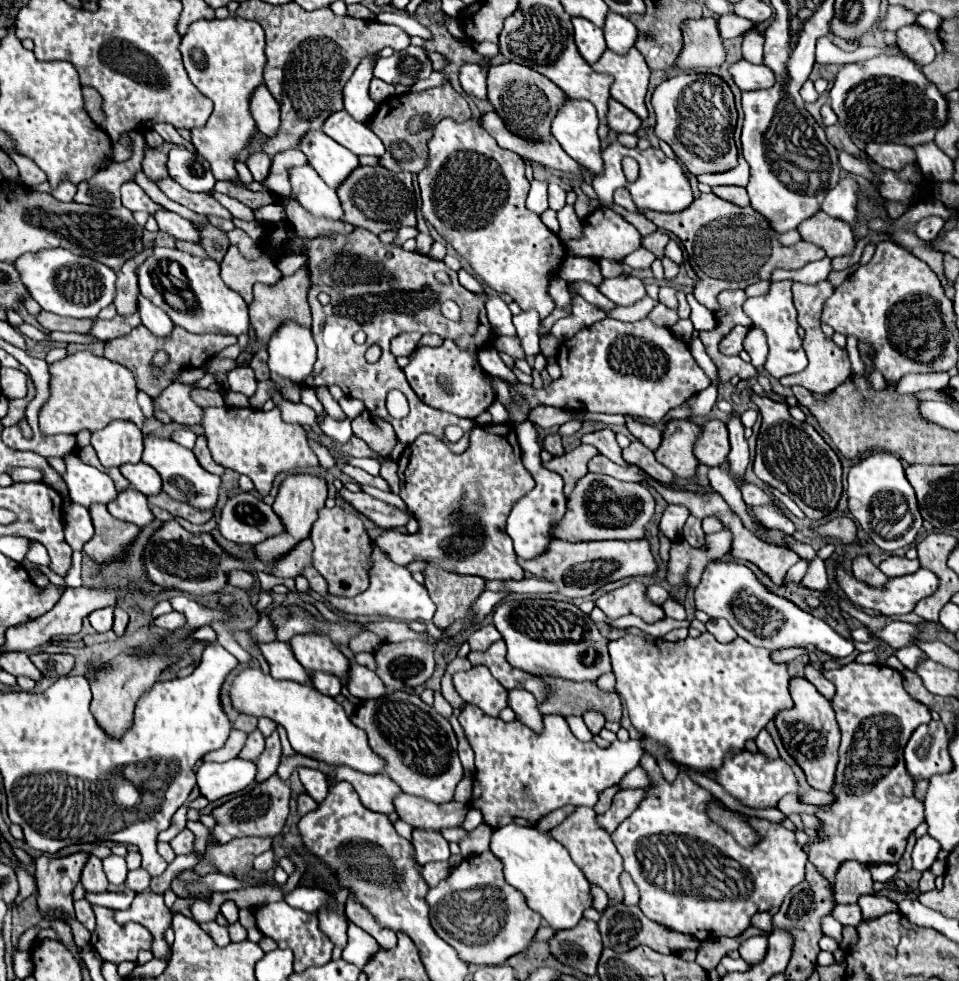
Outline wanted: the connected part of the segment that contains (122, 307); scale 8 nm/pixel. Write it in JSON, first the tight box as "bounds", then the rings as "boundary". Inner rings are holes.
{"bounds":[114,248,150,316],"boundary":[[[146,248],[140,256],[134,256],[132,260],[128,260],[128,264],[124,264],[118,270],[118,282],[116,282],[118,294],[116,294],[114,306],[120,316],[130,316],[136,312],[136,296],[140,290],[138,290],[138,280],[136,280],[134,270],[136,270],[136,264],[140,264],[140,260],[144,260],[148,250],[150,248]]]}

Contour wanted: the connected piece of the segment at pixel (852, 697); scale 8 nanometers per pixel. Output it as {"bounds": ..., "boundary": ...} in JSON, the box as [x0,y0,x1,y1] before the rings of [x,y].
{"bounds":[806,662,932,886],"boundary":[[[850,662],[838,670],[824,670],[824,676],[836,686],[836,696],[832,700],[832,706],[842,732],[842,742],[840,742],[836,780],[830,792],[834,800],[816,812],[816,818],[822,822],[822,826],[816,830],[818,840],[806,846],[806,854],[808,854],[808,862],[814,864],[814,868],[820,874],[824,874],[832,886],[836,870],[846,860],[856,860],[866,866],[880,862],[896,864],[906,850],[908,836],[924,822],[922,802],[916,800],[912,794],[914,778],[908,774],[904,764],[904,746],[910,740],[912,732],[918,726],[928,724],[932,718],[930,718],[930,710],[904,690],[902,674],[888,666]]]}

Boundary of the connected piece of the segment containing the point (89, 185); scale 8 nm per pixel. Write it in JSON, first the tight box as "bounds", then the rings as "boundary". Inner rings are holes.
{"bounds":[74,132,144,208],"boundary":[[[128,132],[132,142],[132,158],[130,162],[110,164],[106,170],[96,172],[92,178],[78,184],[78,192],[74,196],[76,202],[100,206],[100,208],[120,208],[120,186],[128,180],[134,180],[134,174],[140,170],[140,162],[144,158],[144,136],[136,136],[136,132]]]}

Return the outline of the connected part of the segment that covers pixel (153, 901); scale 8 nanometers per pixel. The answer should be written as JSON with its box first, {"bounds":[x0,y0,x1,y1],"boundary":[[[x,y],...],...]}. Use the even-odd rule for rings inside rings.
{"bounds":[118,892,172,958],"boundary":[[[154,892],[138,894],[134,898],[132,906],[128,910],[120,910],[118,916],[120,916],[120,924],[132,920],[132,922],[140,922],[142,926],[146,926],[150,930],[150,934],[154,936],[152,954],[156,958],[168,954],[168,944],[164,940],[164,932],[172,924],[172,912],[166,908],[164,898],[160,894],[154,894]]]}

